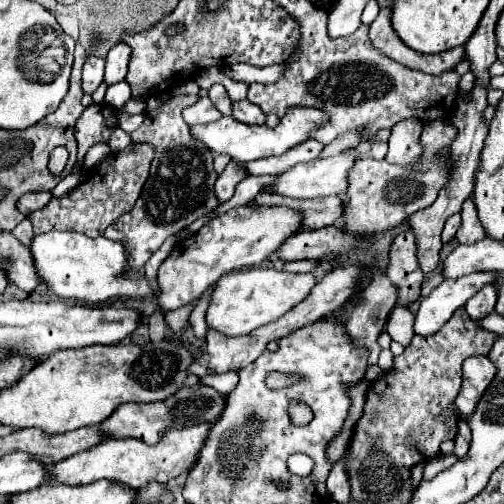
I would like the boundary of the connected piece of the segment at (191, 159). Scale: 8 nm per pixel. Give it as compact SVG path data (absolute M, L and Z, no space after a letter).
M197 95L171 97L165 105L161 105L161 109L157 109L157 113L149 113L143 125L131 133L133 141L145 141L155 147L155 159L135 207L109 225L105 237L125 241L129 257L133 257L133 269L143 267L167 237L177 235L193 221L213 213L221 205L215 195L217 173L213 169L213 153L209 153L209 149L205 149L205 145L189 133L189 125L185 125L181 115L181 111L197 99Z

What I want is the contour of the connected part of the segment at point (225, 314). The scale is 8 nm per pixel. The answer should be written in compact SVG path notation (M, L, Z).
M263 267L233 271L215 283L213 299L205 319L213 329L225 335L245 335L283 317L287 311L307 299L315 285L317 277L313 273L285 273Z

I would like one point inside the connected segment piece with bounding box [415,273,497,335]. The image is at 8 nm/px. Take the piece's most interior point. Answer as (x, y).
(436, 309)

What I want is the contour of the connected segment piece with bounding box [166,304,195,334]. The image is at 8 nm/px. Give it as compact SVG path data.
M187 304L166 314L166 322L174 334L180 332L186 326L194 307L193 304Z

